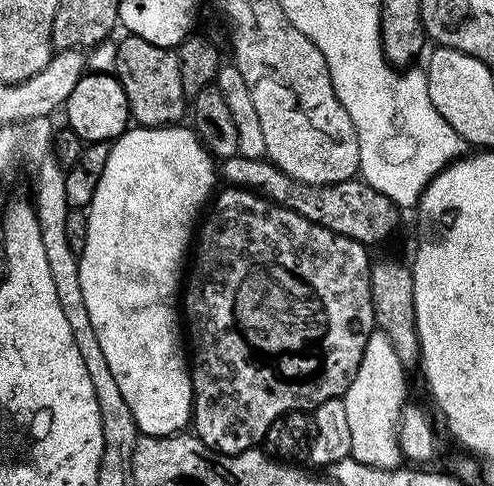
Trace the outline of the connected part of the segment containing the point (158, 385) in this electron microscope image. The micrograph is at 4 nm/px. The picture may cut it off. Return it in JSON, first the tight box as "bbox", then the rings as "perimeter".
{"bbox":[78,126,217,436],"perimeter":[[[131,126],[108,147],[107,161],[103,167],[102,174],[99,175],[99,181],[95,187],[91,203],[85,212],[87,216],[87,237],[85,238],[84,250],[78,255],[81,298],[85,302],[85,310],[89,314],[89,322],[93,326],[95,337],[101,346],[101,354],[105,354],[105,362],[109,366],[109,370],[113,370],[113,378],[117,378],[117,387],[121,389],[121,398],[125,398],[125,402],[135,419],[138,431],[145,436],[173,436],[182,433],[191,422],[191,373],[188,361],[185,359],[184,349],[183,352],[179,349],[181,316],[177,311],[177,297],[181,292],[181,273],[184,271],[185,261],[189,256],[189,245],[192,243],[197,221],[200,219],[205,205],[212,199],[213,193],[216,191],[215,176],[217,180],[216,161],[211,153],[203,147],[202,142],[199,141],[198,136],[195,135],[190,127],[145,128],[142,126]]]}

